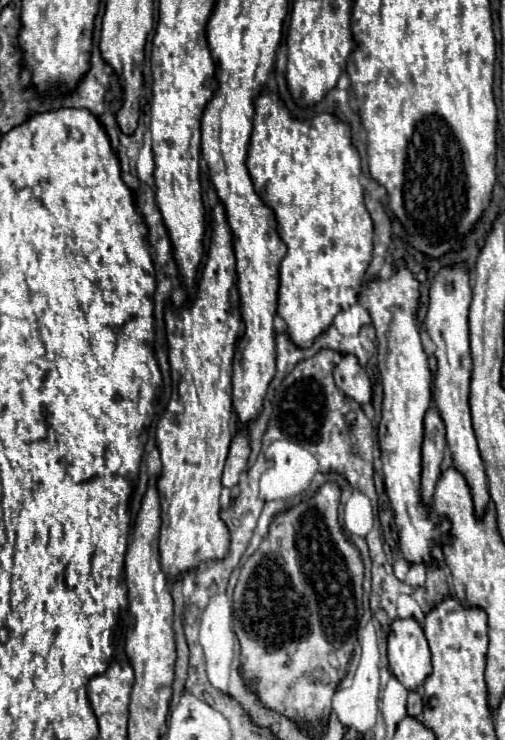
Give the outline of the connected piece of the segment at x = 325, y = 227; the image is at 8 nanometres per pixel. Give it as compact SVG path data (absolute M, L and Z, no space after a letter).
M263 91L255 101L255 121L251 147L247 157L257 195L275 213L277 233L287 245L287 255L279 269L279 307L277 315L287 323L289 339L307 349L333 323L339 311L357 303L363 289L365 271L373 249L373 221L365 209L361 187L359 153L351 143L351 129L333 115L315 115L309 121L291 119L283 101L277 95Z

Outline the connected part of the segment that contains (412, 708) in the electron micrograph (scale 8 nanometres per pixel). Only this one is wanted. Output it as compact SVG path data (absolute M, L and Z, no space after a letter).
M411 691L409 699L407 699L407 713L411 717L419 717L423 711L423 701L421 701L421 693L419 691Z

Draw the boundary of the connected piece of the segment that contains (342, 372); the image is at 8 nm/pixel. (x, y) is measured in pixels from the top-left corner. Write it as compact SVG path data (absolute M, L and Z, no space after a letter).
M343 355L341 363L335 365L335 383L337 387L349 395L359 405L367 405L373 399L373 385L365 369L357 363L355 355Z

